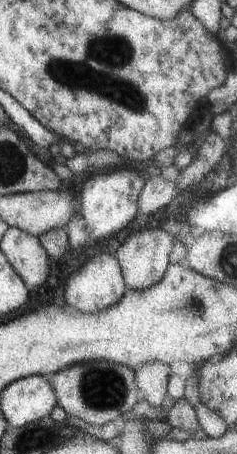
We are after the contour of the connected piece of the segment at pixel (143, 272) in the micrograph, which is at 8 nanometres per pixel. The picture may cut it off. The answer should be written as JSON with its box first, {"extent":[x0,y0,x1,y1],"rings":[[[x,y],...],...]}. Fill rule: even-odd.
{"extent":[115,229,174,291],"rings":[[[143,229],[131,235],[127,235],[121,241],[119,249],[115,251],[115,259],[119,264],[121,275],[126,289],[133,291],[143,291],[157,283],[170,263],[168,255],[171,251],[174,238],[168,231],[163,229]]]}

